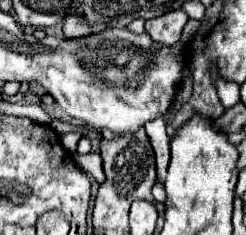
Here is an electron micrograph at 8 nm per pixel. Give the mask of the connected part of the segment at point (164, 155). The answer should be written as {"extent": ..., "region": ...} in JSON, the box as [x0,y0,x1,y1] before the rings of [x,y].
{"extent":[145,118,169,182],"region":[[[155,118],[151,122],[147,122],[145,126],[149,142],[153,146],[155,152],[155,160],[157,160],[157,176],[163,182],[165,174],[167,174],[167,166],[169,166],[169,136],[165,132],[165,120],[163,118]]]}

